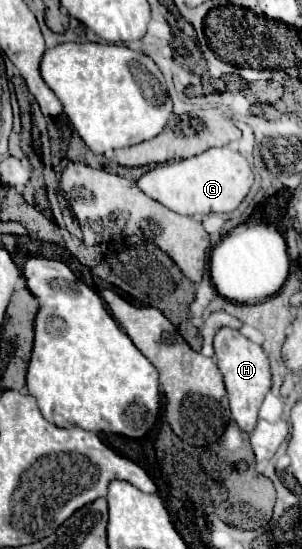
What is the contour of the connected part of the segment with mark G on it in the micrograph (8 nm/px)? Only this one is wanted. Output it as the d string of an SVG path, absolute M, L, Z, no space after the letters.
M211 147L195 157L159 163L137 181L139 189L167 209L181 215L229 213L245 199L253 185L253 171L247 159L229 147Z

